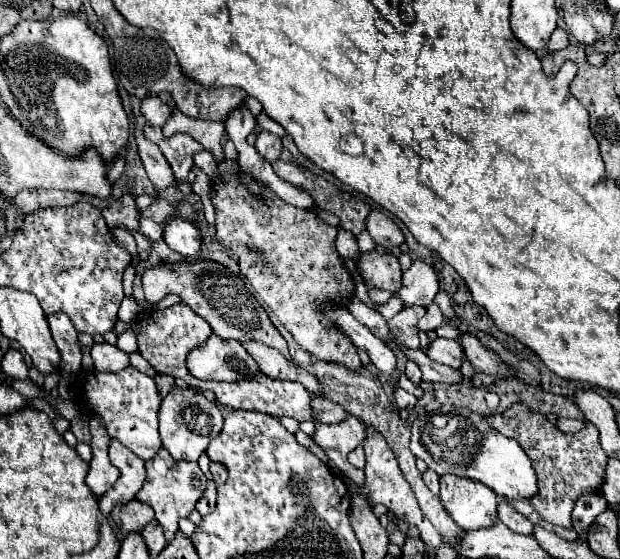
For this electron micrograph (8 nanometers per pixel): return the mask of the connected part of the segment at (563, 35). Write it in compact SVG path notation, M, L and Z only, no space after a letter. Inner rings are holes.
M558 27L558 29L552 33L552 37L550 37L548 45L546 45L546 51L560 51L560 49L564 49L566 45L568 45L568 33Z

